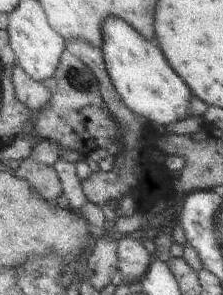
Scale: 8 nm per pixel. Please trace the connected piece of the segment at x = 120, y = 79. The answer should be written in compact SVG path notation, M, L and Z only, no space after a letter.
M105 19L101 51L105 65L119 97L127 109L148 119L151 125L171 125L189 115L192 91L169 65L154 41L145 39L137 29L125 25L121 19Z

